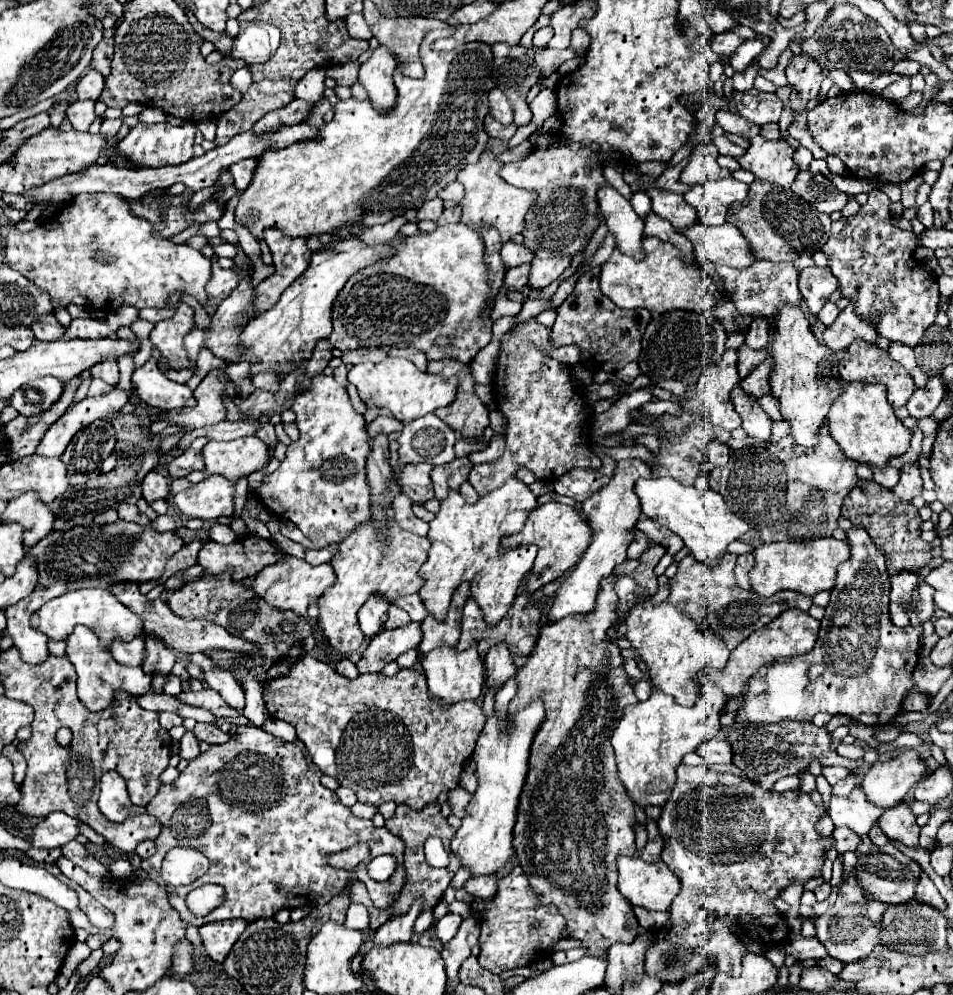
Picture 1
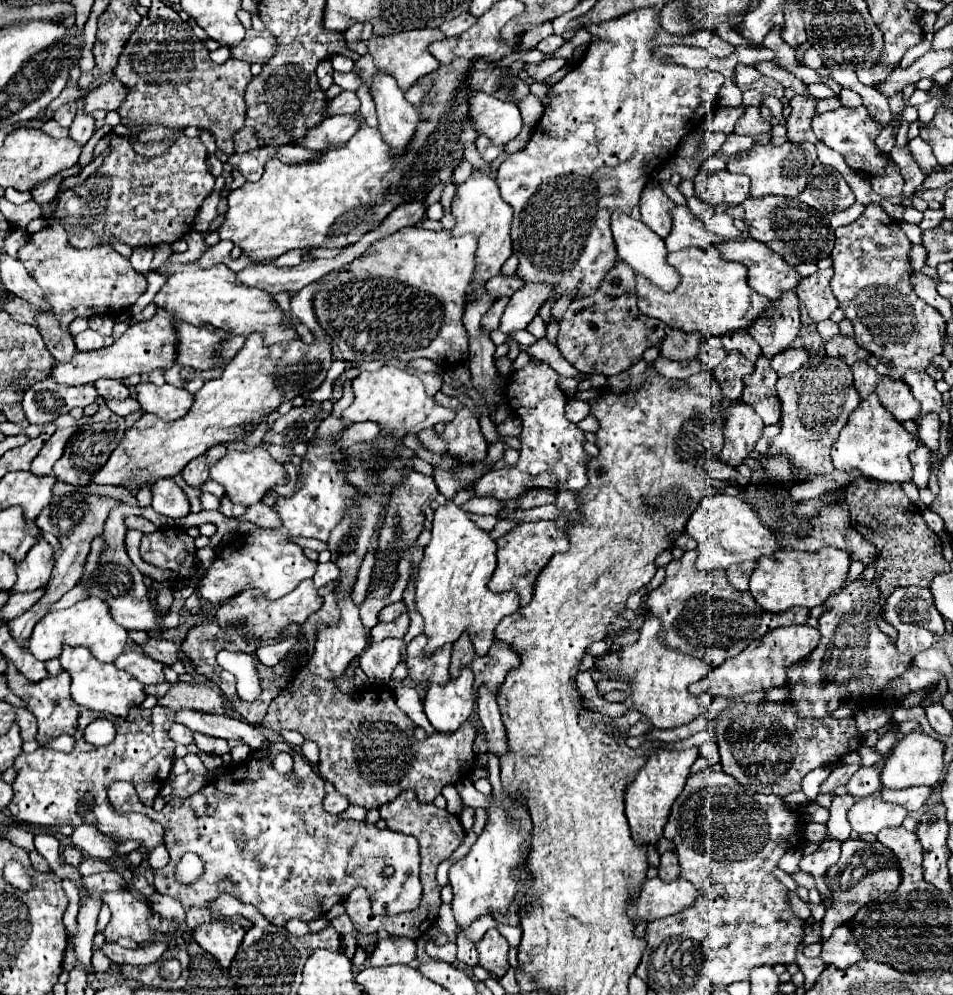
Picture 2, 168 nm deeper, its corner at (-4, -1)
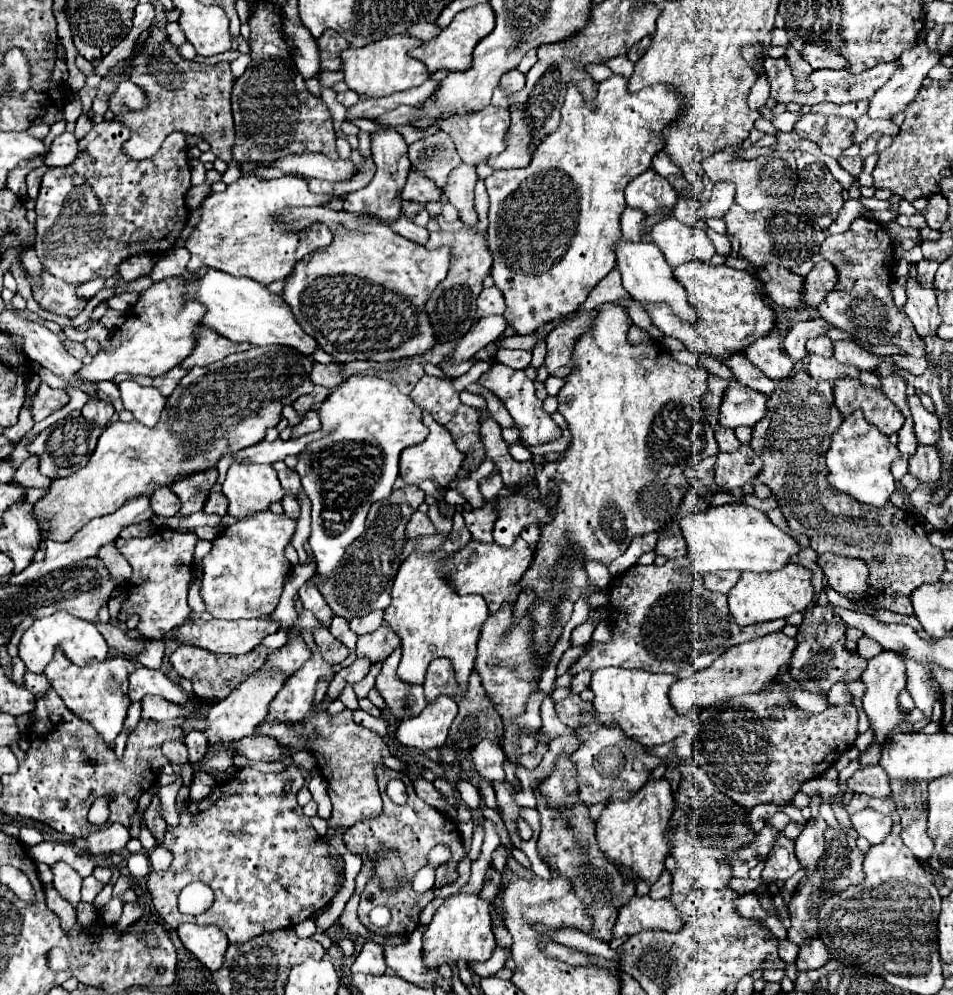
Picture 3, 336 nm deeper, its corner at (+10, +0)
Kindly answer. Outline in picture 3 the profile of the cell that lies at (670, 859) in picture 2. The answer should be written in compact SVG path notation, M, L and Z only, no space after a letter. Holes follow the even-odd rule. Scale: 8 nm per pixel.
M664 869L662 875L660 875L660 879L650 887L650 897L652 897L652 899L664 899L664 897L670 897L670 893L672 893L670 883L672 883L672 877L670 877L668 869Z

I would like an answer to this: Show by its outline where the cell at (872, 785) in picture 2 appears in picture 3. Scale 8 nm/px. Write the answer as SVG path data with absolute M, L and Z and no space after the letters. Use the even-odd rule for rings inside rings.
M866 765L854 771L854 775L848 779L848 789L852 793L864 793L870 797L888 797L890 795L890 783L888 775L880 765Z

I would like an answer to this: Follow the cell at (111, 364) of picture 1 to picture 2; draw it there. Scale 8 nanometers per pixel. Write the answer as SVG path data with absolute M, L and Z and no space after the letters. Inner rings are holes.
M108 378L98 380L98 382L94 382L94 388L98 390L98 396L102 396L104 400L112 400L112 398L124 400L130 396L128 388L120 380L108 380Z

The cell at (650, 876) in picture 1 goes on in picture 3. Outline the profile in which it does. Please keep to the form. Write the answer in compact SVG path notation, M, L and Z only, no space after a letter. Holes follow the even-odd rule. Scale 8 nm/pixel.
M634 895L618 915L614 925L614 937L636 935L646 929L680 931L682 921L678 909L670 899L652 899L650 895Z

